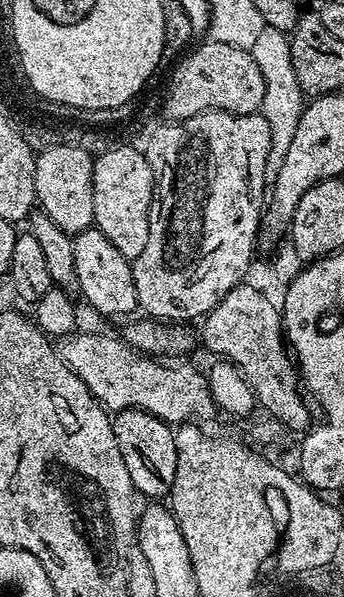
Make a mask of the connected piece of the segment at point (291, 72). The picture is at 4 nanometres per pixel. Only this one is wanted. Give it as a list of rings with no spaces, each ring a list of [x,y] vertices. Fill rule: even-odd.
[[[263,26],[256,41],[251,43],[250,52],[260,73],[264,74],[265,93],[260,113],[268,121],[270,145],[268,161],[264,165],[264,181],[268,187],[274,185],[281,166],[284,165],[285,154],[292,145],[293,134],[299,125],[304,106],[304,92],[296,81],[295,69],[292,67],[289,36],[278,29]]]

